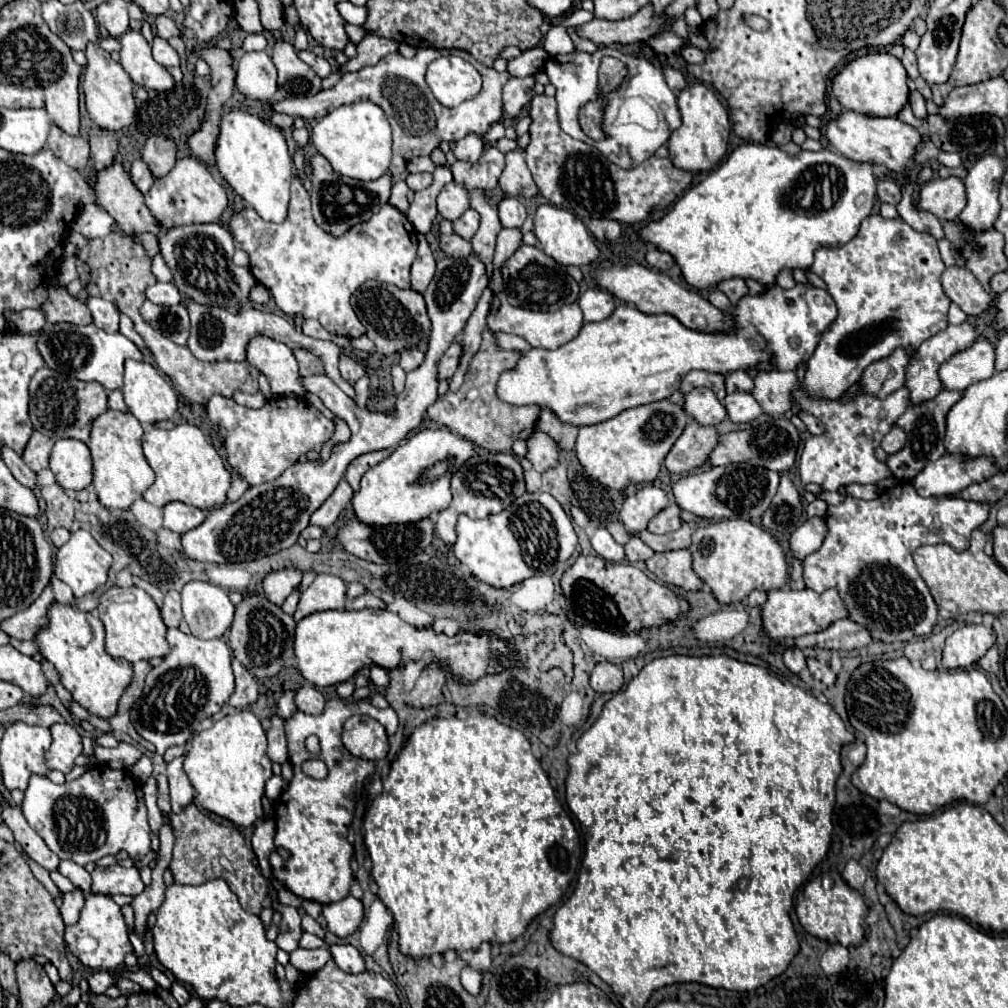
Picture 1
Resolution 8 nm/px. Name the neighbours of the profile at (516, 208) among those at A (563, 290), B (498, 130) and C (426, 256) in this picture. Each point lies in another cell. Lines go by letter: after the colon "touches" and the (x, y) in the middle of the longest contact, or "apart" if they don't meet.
A: apart
B: apart
C: apart

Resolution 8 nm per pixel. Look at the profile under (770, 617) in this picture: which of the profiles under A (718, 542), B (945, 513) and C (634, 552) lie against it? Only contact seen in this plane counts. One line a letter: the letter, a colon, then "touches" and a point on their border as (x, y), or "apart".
A: touches (777, 588)
B: touches (838, 594)
C: apart

